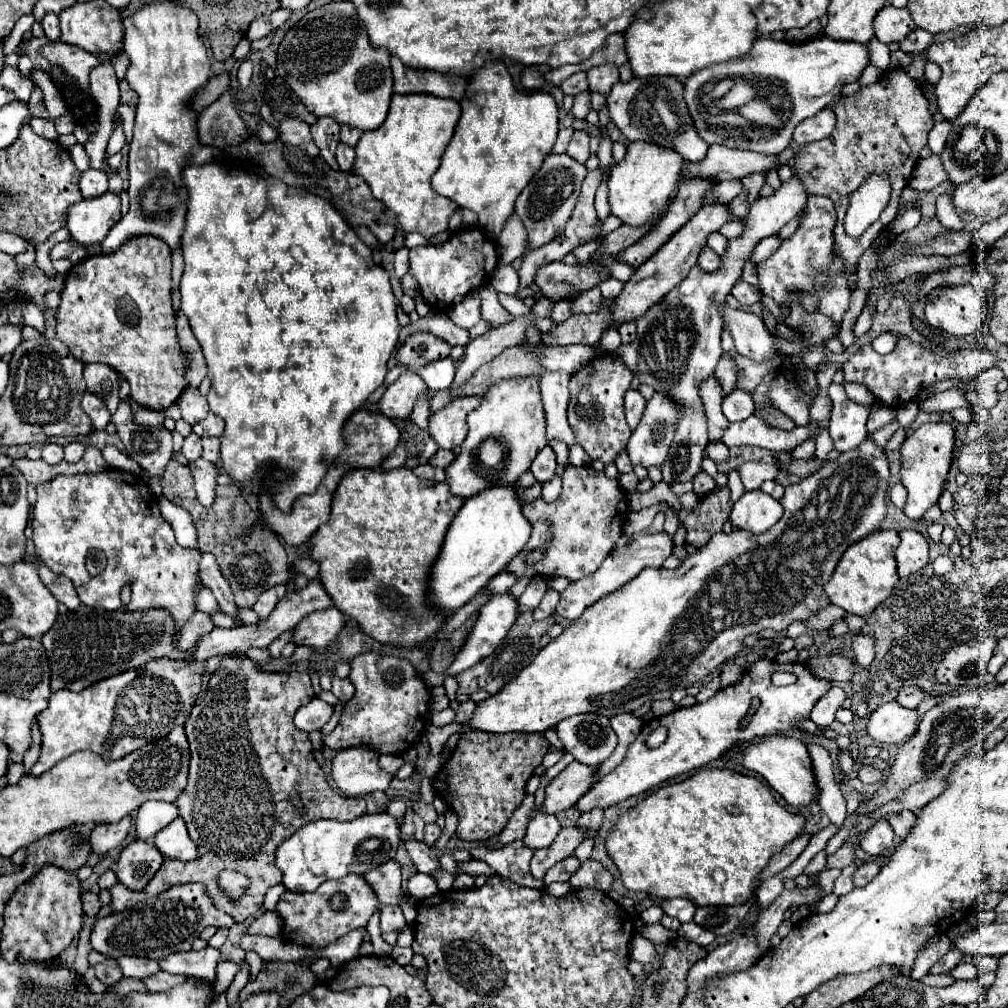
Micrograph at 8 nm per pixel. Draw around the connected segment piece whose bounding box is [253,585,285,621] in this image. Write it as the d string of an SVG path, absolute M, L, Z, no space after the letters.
M275 585L271 589L267 589L259 599L257 603L253 605L253 611L259 615L259 621L265 621L271 611L275 609L275 605L279 603L279 599L285 595L285 585Z

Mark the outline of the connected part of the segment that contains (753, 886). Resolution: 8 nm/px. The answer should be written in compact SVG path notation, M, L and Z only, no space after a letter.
M701 769L695 775L687 777L681 783L673 783L673 785L665 785L659 787L655 793L651 793L647 799L643 799L639 805L631 807L627 813L623 813L615 825L615 829L609 833L605 847L609 857L613 859L613 863L617 865L617 869L621 871L621 879L625 883L627 889L631 891L643 891L649 893L657 899L675 899L675 897L685 897L689 901L693 901L697 907L707 907L707 905L743 905L747 901L751 901L757 893L757 881L759 875L763 873L765 865L769 863L769 859L773 855L777 855L783 847L787 847L793 839L797 839L801 835L805 827L805 817L801 813L789 813L783 805L779 805L773 797L773 793L757 779L751 775L743 775L737 771L729 771L729 769Z

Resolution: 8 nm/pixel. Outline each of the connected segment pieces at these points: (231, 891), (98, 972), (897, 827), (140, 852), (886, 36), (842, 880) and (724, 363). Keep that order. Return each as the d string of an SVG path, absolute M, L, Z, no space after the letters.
M223 871L219 875L219 883L223 887L223 891L231 897L231 899L237 899L243 891L245 891L245 885L247 885L247 879L233 873L233 871Z
M105 959L103 963L95 965L95 977L105 983L105 985L113 985L115 981L119 981L123 975L121 975L121 969L117 967L117 963L113 959Z
M911 811L893 813L887 821L891 823L897 839L899 839L899 841L905 841L905 839L907 839L907 833L911 833L911 829L915 827L915 813L911 813Z
M133 841L129 843L117 861L117 879L131 891L141 891L153 875L159 871L163 863L163 855L149 841Z
M885 5L875 17L875 37L881 43L901 43L907 33L911 33L917 25L911 21L911 13L905 9L897 9L893 5Z
M849 865L849 867L845 867L845 869L841 871L841 875L837 877L835 887L833 887L833 893L835 893L837 897L851 893L851 889L855 887L855 885L853 885L853 873L855 873L855 865Z
M721 357L717 369L715 369L715 377L717 381L721 383L721 389L723 389L723 395L729 395L733 391L733 385L735 385L735 379L737 379L737 373L733 373L733 365L729 363L729 359Z

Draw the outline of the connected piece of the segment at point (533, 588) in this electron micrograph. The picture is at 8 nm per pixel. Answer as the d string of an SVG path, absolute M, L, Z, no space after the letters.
M533 577L531 583L527 585L525 593L519 597L519 603L529 607L529 609L535 609L541 603L545 591L547 591L547 579L545 577Z

